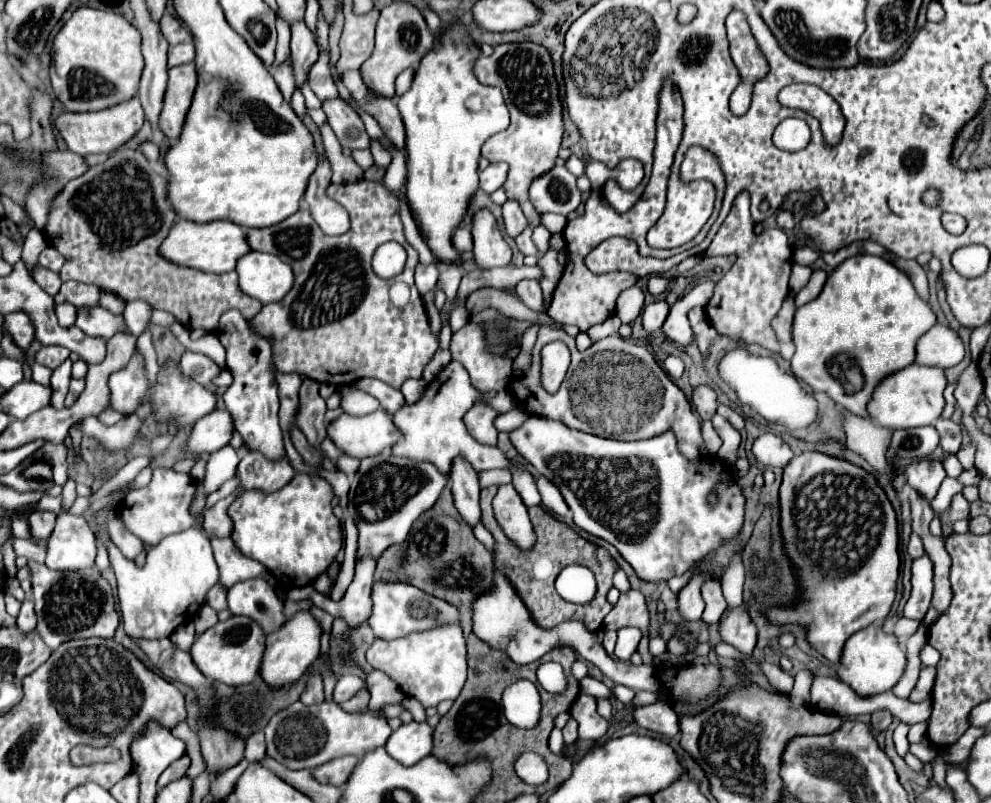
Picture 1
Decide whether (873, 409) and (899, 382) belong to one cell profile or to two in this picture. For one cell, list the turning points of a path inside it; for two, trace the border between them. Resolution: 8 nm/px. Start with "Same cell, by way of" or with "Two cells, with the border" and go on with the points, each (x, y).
Same cell, by way of (897, 397)

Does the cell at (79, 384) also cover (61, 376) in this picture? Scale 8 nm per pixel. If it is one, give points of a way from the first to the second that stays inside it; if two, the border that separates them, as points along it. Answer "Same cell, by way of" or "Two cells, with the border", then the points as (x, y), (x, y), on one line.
Two cells, with the border (65, 408), (65, 398), (68, 394), (69, 386), (73, 378)

